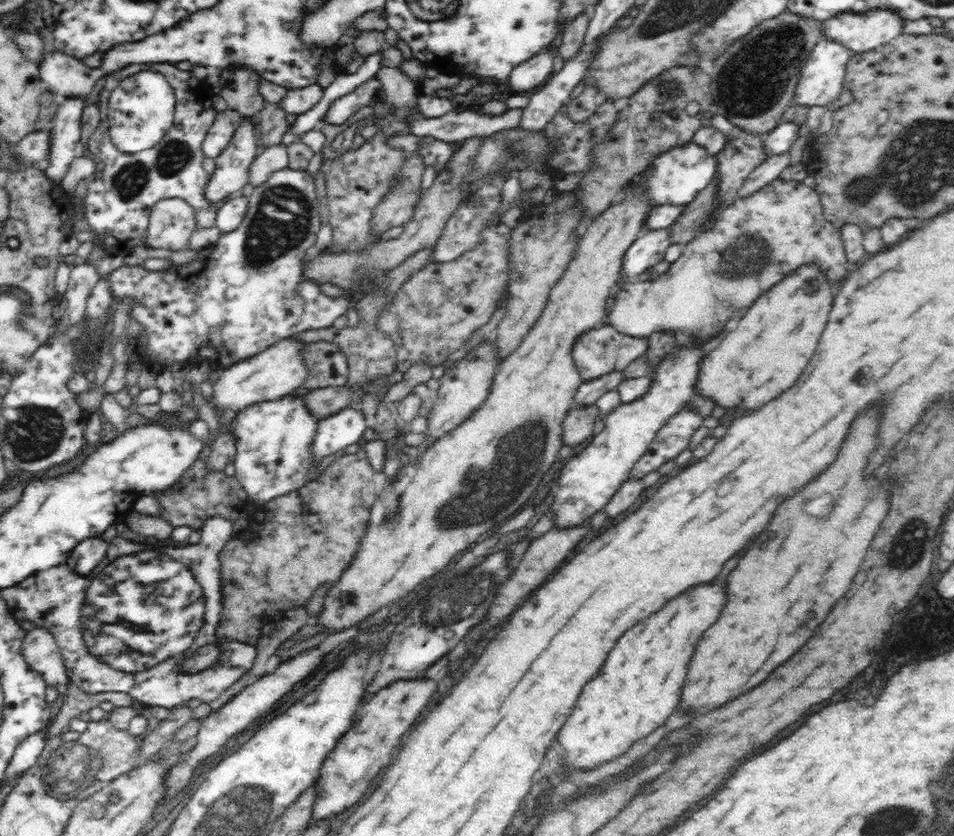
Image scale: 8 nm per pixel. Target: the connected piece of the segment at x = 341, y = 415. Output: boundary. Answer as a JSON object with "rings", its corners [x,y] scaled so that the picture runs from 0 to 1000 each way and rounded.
{"rings":[[[369,487],[358,489],[352,495],[334,504],[333,517],[330,519],[329,526],[329,548],[336,551],[342,545],[354,541],[354,538],[358,539],[363,533],[367,533],[367,531],[378,531],[378,522],[382,519],[387,504],[382,501],[377,489],[370,489]]]}

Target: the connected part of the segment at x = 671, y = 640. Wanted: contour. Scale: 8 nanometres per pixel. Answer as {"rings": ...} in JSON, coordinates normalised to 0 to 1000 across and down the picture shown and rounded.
{"rings":[[[734,699],[696,722],[688,734],[660,751],[646,768],[627,809],[612,821],[606,842],[600,849],[600,856],[583,880],[583,888],[593,897],[595,919],[616,921],[625,914],[643,909],[656,901],[665,888],[677,883],[681,876],[696,866],[696,861],[706,852],[711,842],[715,816],[719,811],[719,797],[727,782],[727,773],[738,758],[738,754],[742,754],[742,749],[751,744],[757,727],[759,727],[759,701]]]}

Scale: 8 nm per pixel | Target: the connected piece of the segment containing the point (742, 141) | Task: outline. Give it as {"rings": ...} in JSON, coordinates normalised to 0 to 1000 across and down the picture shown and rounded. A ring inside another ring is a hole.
{"rings":[[[744,138],[742,147],[746,153],[759,160],[762,166],[760,177],[749,188],[753,190],[751,199],[751,214],[753,214],[753,227],[751,227],[752,246],[744,254],[743,261],[738,266],[736,274],[741,274],[746,264],[752,264],[753,257],[761,249],[765,248],[768,242],[771,242],[773,232],[784,209],[803,190],[803,184],[800,177],[801,163],[792,160],[783,160],[780,156],[771,153],[769,148],[765,147],[759,139]]]}

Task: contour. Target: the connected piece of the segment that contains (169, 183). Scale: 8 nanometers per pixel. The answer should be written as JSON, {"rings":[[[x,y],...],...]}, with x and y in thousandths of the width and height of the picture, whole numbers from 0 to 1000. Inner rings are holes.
{"rings":[[[179,75],[138,77],[113,89],[109,92],[109,98],[109,108],[101,126],[106,135],[106,147],[91,171],[95,189],[109,196],[105,213],[93,215],[89,236],[90,263],[92,269],[101,275],[102,287],[113,300],[132,300],[143,293],[149,293],[158,250],[166,240],[172,238],[190,237],[199,244],[204,255],[208,274],[225,270],[227,250],[222,243],[217,242],[216,222],[219,211],[212,200],[212,191],[215,188],[213,169],[224,147],[224,141],[218,141],[214,134],[221,128],[219,118],[222,108],[218,98],[203,93],[199,85],[186,84]],[[149,85],[170,89],[180,103],[184,115],[180,153],[160,177],[145,183],[130,183],[117,171],[114,160],[115,112],[132,93]]]}

